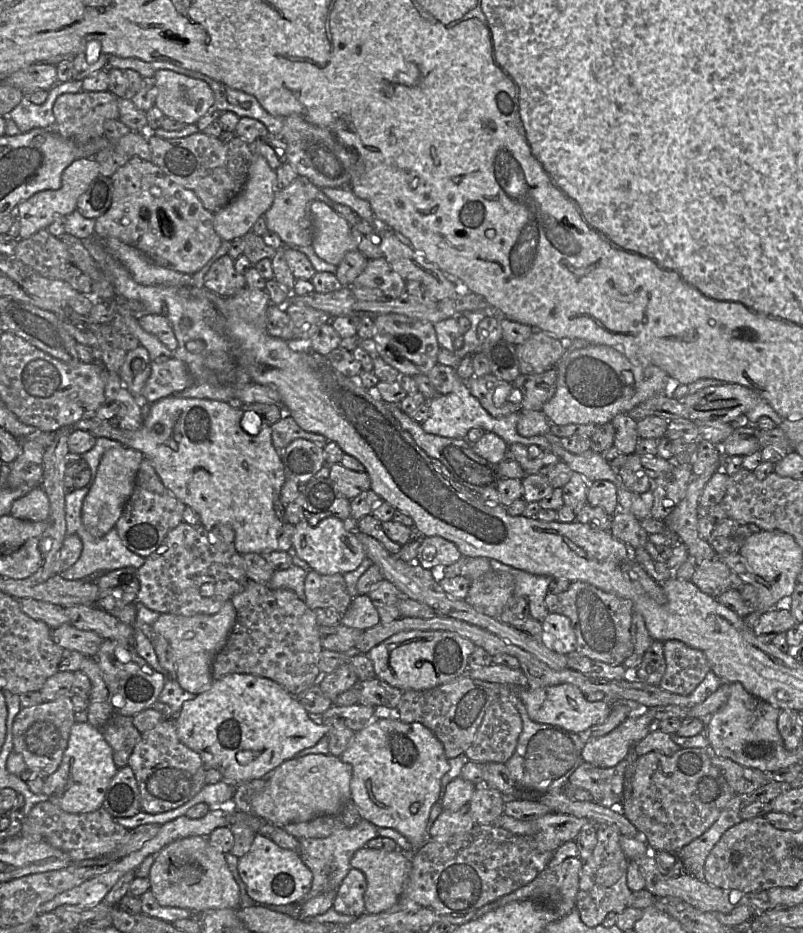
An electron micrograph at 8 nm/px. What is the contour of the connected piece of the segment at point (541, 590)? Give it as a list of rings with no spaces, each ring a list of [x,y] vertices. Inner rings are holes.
[[[489,559],[489,563],[493,570],[509,573],[514,577],[515,589],[513,595],[525,597],[528,601],[530,617],[542,622],[549,613],[545,605],[545,597],[549,592],[549,583],[553,578],[534,575],[494,559]]]

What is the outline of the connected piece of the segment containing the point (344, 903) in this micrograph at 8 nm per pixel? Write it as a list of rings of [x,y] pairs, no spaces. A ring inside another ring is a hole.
[[[351,868],[337,889],[332,908],[340,914],[360,917],[366,913],[366,887],[365,875],[360,870]]]

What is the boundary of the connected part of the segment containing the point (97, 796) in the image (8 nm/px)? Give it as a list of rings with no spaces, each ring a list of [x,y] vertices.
[[[75,722],[60,766],[44,779],[42,796],[68,813],[94,812],[103,807],[110,781],[118,770],[113,750],[101,730],[88,722]]]

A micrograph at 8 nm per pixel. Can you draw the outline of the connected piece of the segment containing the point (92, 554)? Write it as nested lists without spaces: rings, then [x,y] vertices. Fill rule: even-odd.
[[[113,527],[105,536],[94,538],[87,530],[79,537],[83,543],[81,556],[75,564],[59,575],[66,580],[80,580],[113,570],[140,568],[144,557],[130,551]]]

